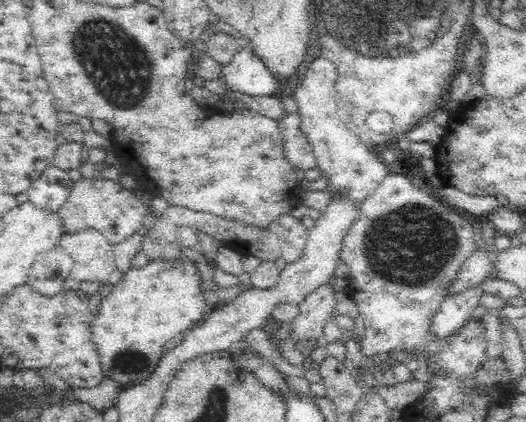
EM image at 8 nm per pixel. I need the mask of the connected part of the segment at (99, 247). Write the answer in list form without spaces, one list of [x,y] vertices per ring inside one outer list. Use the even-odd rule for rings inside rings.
[[[85,229],[75,234],[64,233],[59,238],[58,246],[73,258],[69,277],[77,281],[101,284],[117,269],[112,245],[98,230]]]

